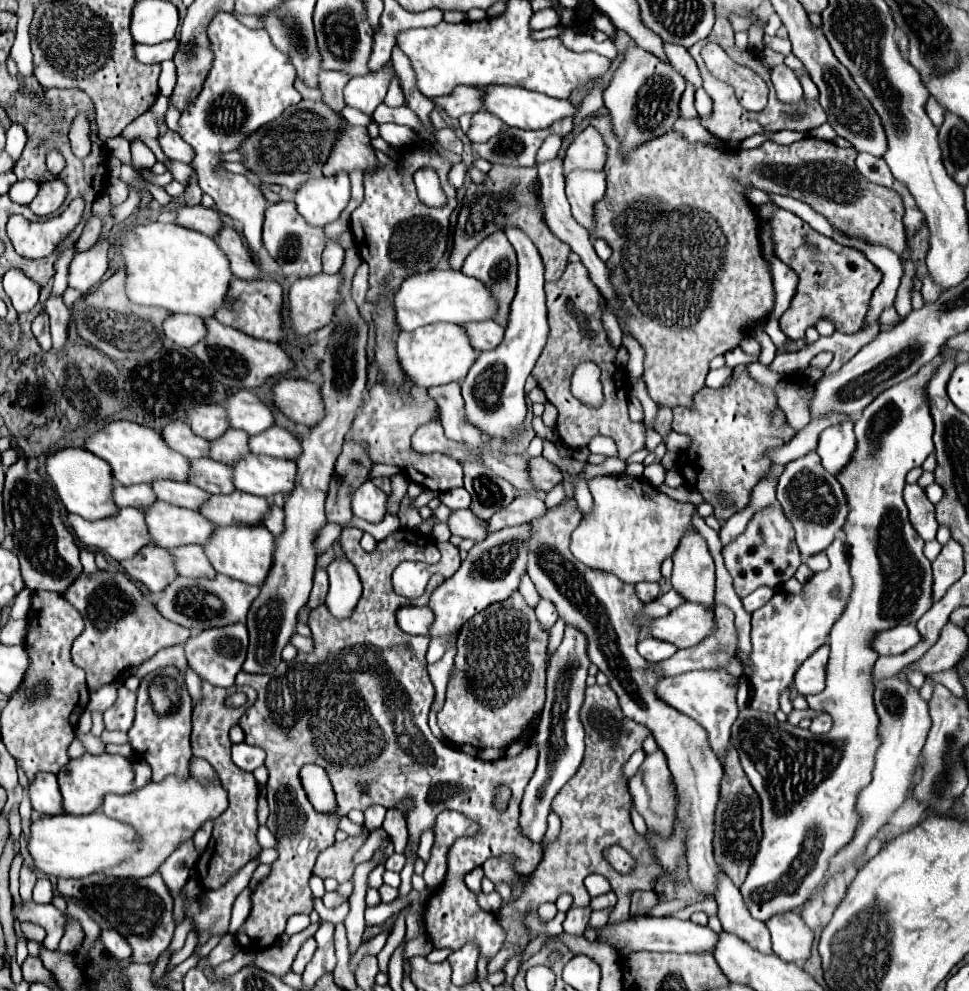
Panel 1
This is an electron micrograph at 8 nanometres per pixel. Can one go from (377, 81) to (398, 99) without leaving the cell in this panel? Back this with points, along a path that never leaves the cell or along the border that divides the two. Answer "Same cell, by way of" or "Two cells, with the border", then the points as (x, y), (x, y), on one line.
Two cells, with the border (383, 103), (390, 82), (392, 82), (393, 77), (395, 77)

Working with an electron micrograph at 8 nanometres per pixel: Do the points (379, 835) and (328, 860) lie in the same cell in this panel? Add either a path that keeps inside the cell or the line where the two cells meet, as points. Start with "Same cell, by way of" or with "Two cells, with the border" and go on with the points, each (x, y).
Two cells, with the border (357, 866), (354, 863), (354, 856), (358, 852), (358, 850), (360, 850), (360, 848), (364, 845), (364, 843), (368, 840), (371, 831)

